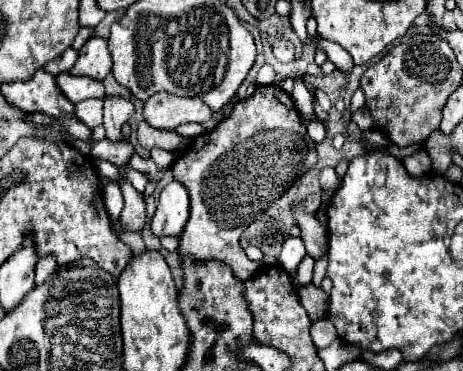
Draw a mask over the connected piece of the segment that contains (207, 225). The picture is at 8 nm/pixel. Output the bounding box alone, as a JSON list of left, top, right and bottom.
[171,85,317,281]

